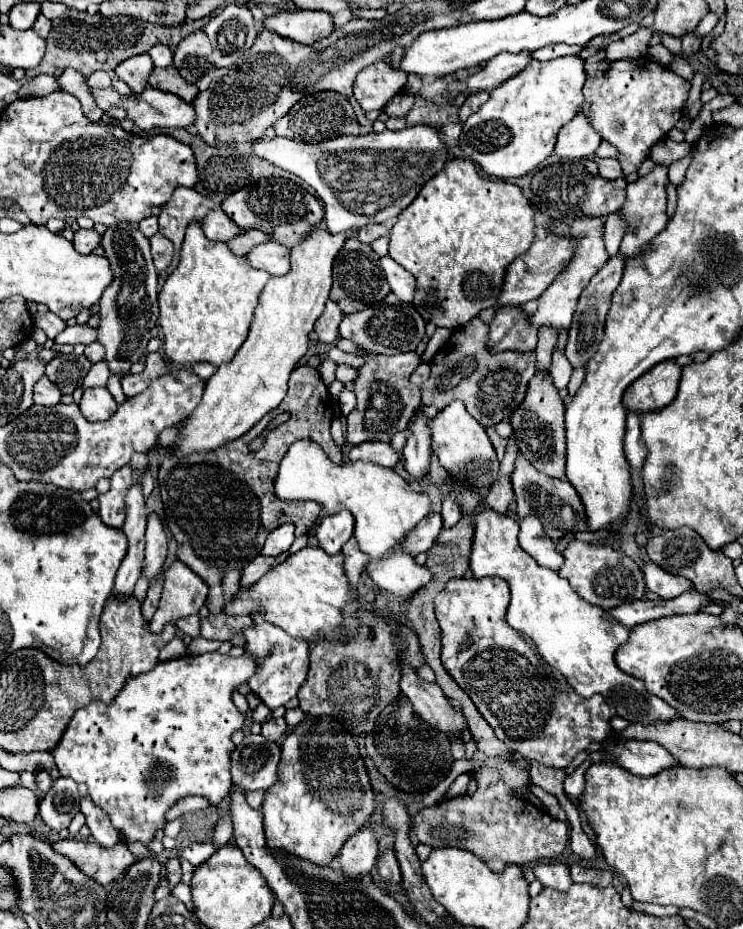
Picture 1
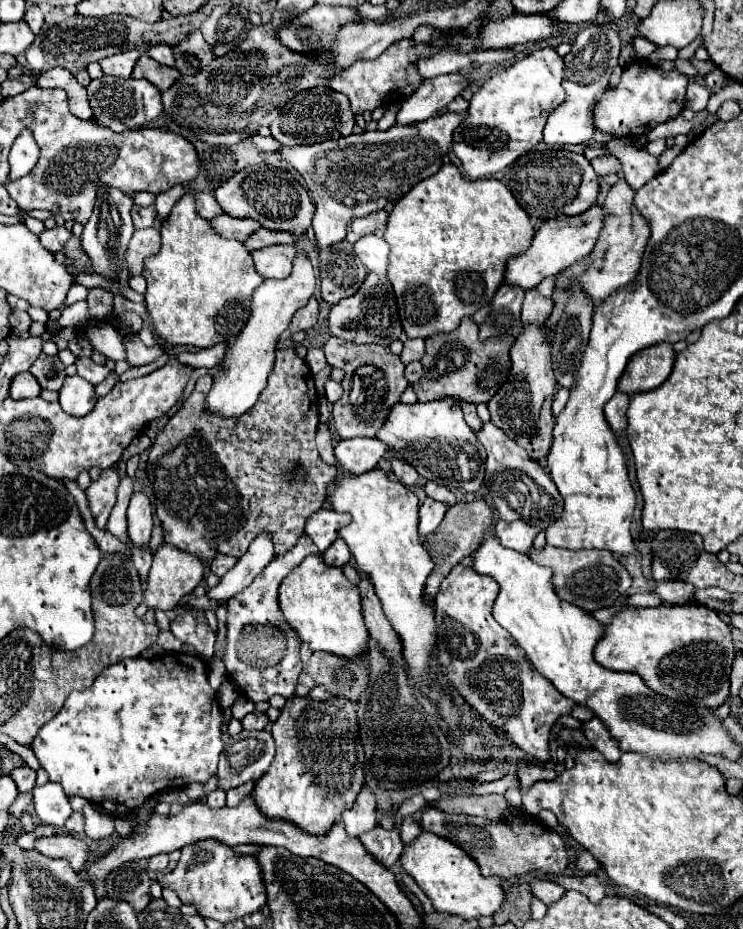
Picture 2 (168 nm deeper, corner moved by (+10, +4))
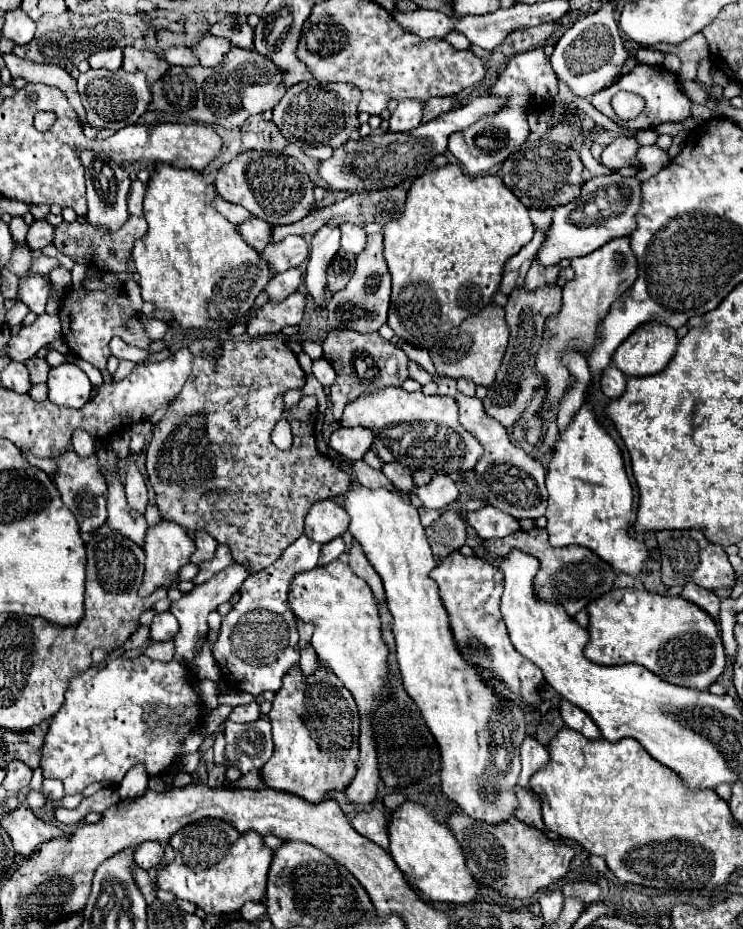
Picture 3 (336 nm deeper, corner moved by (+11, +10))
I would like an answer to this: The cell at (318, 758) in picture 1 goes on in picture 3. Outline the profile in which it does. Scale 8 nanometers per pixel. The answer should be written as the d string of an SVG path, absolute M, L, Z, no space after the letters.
M295 667L283 677L283 687L275 693L269 713L273 725L275 751L261 769L269 789L293 793L311 805L327 799L333 791L343 791L357 771L359 757L359 709L353 695L327 667L303 677Z

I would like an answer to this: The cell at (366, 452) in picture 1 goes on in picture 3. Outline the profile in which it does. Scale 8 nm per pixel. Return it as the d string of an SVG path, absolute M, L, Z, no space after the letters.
M339 427L331 439L329 445L343 455L349 461L359 461L373 445L373 433L365 427Z

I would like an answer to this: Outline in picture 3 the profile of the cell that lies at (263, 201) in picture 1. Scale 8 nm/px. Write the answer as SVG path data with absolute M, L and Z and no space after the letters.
M241 153L217 171L215 189L225 201L245 207L253 217L259 217L271 225L295 223L309 215L313 207L313 183L309 181L303 165L295 157L279 153Z

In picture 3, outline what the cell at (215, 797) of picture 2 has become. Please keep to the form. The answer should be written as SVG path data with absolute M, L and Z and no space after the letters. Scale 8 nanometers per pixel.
M213 765L213 769L209 771L207 785L211 789L217 789L217 787L223 787L225 785L225 765Z

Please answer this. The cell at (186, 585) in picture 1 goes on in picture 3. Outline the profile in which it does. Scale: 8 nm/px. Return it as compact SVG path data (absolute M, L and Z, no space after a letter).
M161 521L147 531L143 549L145 549L147 561L145 561L145 577L139 589L139 597L149 597L153 591L161 587L171 587L171 583L179 583L179 569L189 563L189 557L195 551L195 541L177 523Z

